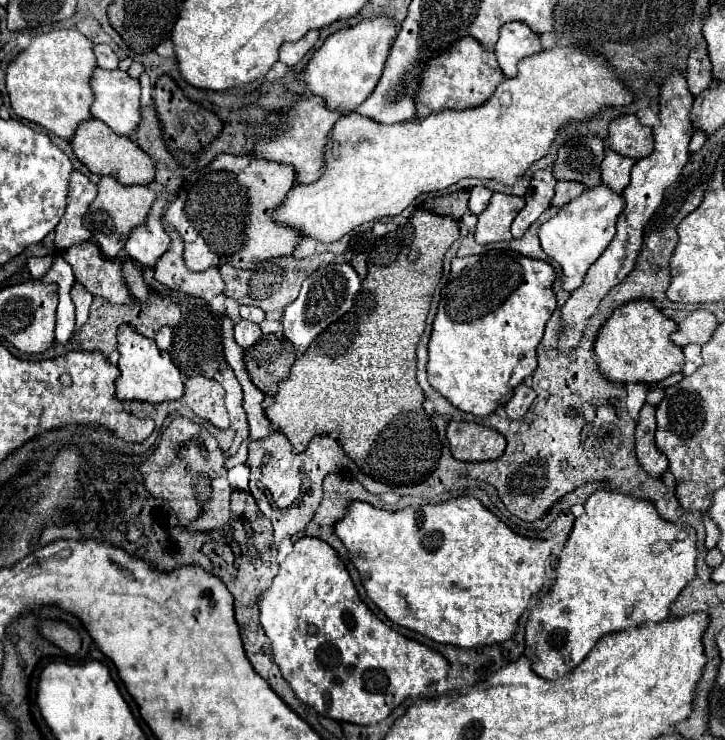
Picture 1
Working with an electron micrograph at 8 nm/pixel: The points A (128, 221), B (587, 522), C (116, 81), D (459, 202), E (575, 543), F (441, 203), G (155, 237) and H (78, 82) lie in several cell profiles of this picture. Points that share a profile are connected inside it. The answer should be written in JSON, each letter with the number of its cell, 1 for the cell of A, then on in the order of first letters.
{"A":1,"B":2,"C":3,"D":4,"E":2,"F":4,"G":5,"H":6}

